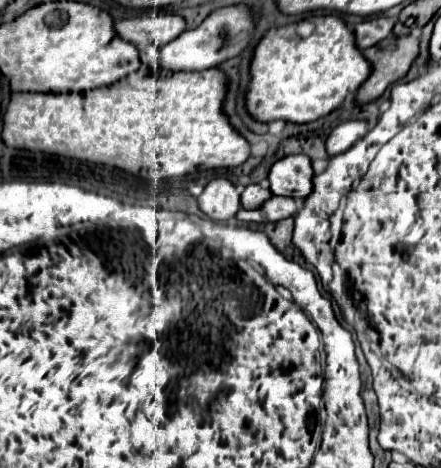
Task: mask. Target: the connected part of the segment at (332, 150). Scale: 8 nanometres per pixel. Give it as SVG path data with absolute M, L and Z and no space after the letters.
M349 120L339 124L331 136L327 138L327 152L329 156L341 154L349 150L357 140L361 140L367 134L367 122L365 120Z

